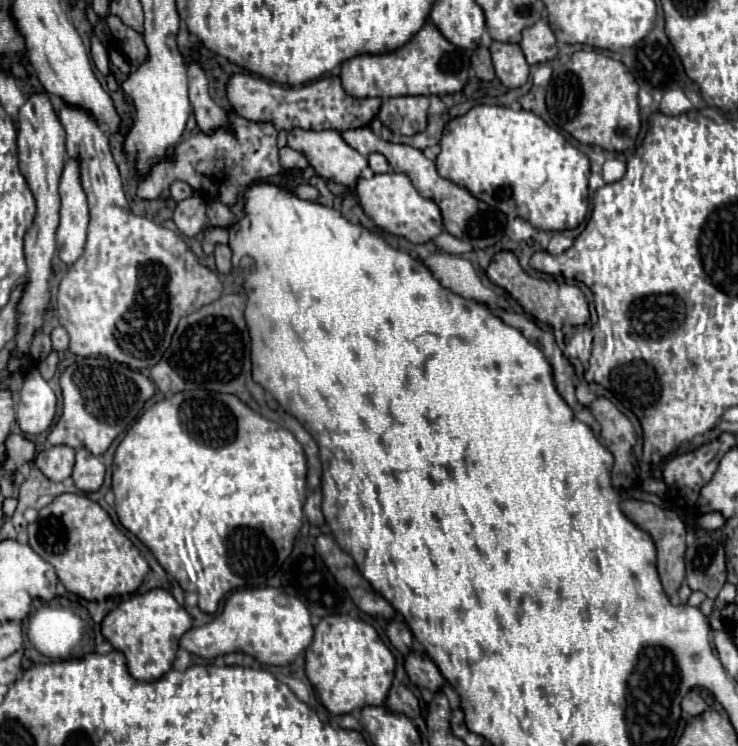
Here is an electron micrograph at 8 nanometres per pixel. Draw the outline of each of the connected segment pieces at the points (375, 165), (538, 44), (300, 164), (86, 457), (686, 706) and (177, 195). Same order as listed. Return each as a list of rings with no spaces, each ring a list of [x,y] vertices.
[[[374,152],[374,154],[370,154],[368,156],[368,164],[370,164],[370,170],[374,172],[374,174],[382,174],[382,172],[388,172],[390,170],[390,164],[388,164],[388,160],[382,156],[382,154],[378,154],[378,152]]]
[[[540,20],[540,22],[536,22],[534,26],[530,26],[522,32],[520,48],[522,48],[522,52],[526,56],[526,62],[530,66],[548,62],[558,52],[556,50],[556,38],[554,38],[546,20]]]
[[[288,146],[286,148],[280,148],[280,166],[286,168],[286,170],[292,170],[292,168],[296,168],[300,172],[306,172],[308,170],[306,164],[304,164],[304,156],[298,154],[298,152],[294,152]]]
[[[86,448],[76,450],[76,464],[74,464],[74,484],[82,492],[96,492],[104,482],[106,468],[102,460],[94,454],[90,454]]]
[[[692,690],[692,692],[688,692],[684,696],[682,710],[688,712],[688,714],[692,714],[692,716],[698,716],[698,714],[702,714],[706,710],[706,702],[700,698],[700,694],[696,690]]]
[[[176,180],[176,182],[172,182],[172,186],[170,186],[170,198],[176,200],[176,202],[180,202],[180,200],[184,200],[184,198],[190,198],[190,196],[194,196],[194,194],[196,194],[194,188],[190,188],[186,182]]]

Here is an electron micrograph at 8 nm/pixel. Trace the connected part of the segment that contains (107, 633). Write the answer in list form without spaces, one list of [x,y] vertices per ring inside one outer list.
[[[160,588],[148,590],[144,594],[134,594],[132,598],[120,602],[102,620],[102,636],[126,656],[130,674],[144,682],[154,682],[172,668],[178,640],[190,628],[192,618],[184,610],[184,606],[180,606],[170,592]]]

